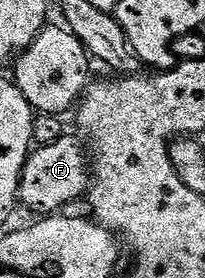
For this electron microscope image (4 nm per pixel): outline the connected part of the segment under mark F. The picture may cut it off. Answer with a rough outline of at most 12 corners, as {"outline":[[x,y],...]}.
{"outline":[[77,136],[35,148],[26,158],[18,201],[54,215],[92,184]]}

